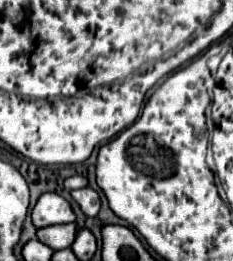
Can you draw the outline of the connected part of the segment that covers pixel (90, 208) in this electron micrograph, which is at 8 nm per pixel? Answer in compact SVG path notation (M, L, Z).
M82 187L82 189L76 189L72 191L72 199L80 205L82 213L88 215L88 217L96 217L98 211L100 211L100 197L94 189L90 187Z

